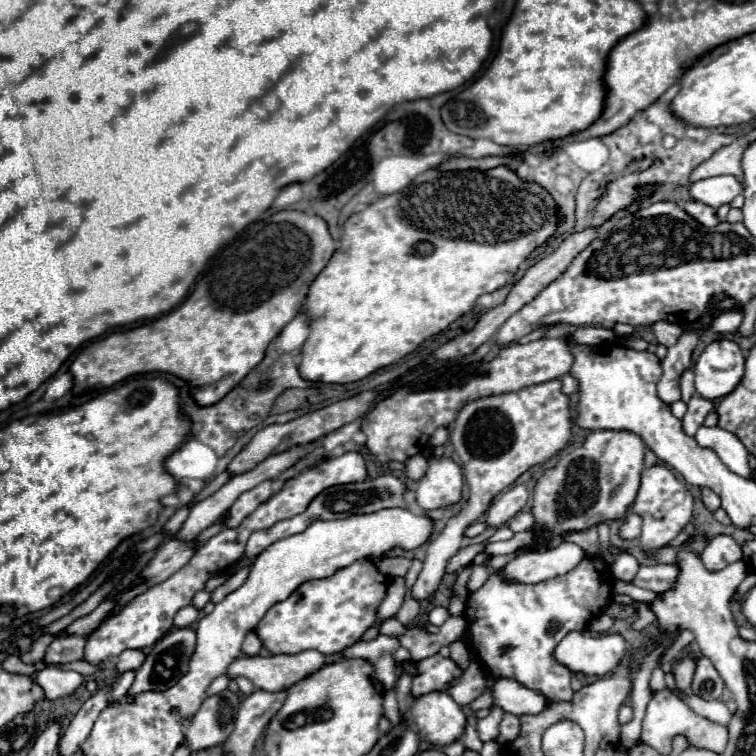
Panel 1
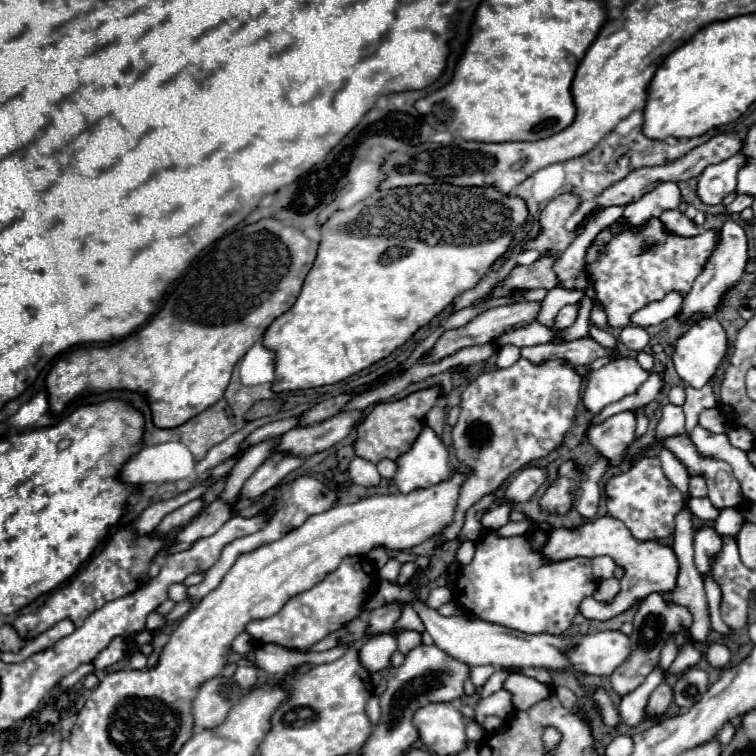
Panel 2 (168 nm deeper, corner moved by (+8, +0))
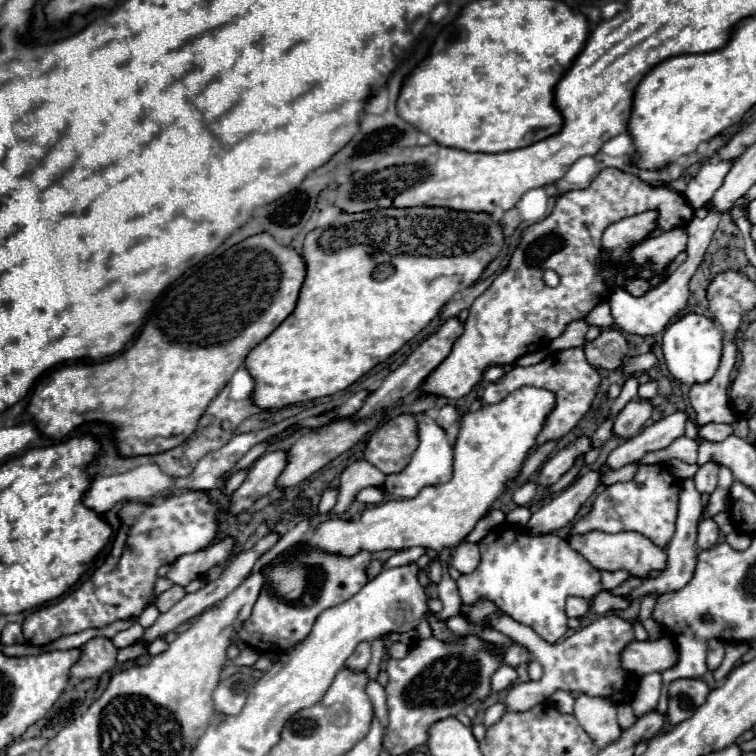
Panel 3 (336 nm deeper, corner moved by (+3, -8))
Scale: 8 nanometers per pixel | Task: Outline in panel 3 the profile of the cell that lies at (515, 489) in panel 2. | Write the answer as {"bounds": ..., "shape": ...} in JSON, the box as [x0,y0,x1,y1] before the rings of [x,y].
{"bounds":[537,436,591,486],"shape":[[[585,436],[577,438],[571,446],[563,448],[557,456],[549,458],[549,460],[543,464],[543,468],[539,470],[537,484],[539,484],[539,486],[551,486],[551,484],[555,484],[555,482],[573,466],[575,458],[577,458],[579,454],[585,454],[589,448],[591,448],[591,440],[589,440],[589,438],[585,438]]]}

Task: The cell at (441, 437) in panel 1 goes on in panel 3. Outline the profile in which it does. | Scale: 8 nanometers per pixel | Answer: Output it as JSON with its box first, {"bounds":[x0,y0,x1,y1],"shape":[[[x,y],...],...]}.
{"bounds":[435,406,457,430],"shape":[[[443,406],[443,408],[437,412],[437,418],[435,418],[435,422],[437,422],[443,430],[447,430],[455,420],[457,420],[457,408],[455,408],[455,406]]]}

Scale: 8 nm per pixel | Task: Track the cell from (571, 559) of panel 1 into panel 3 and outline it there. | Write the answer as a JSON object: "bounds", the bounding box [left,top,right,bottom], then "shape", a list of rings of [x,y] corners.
{"bounds":[567,530,667,578],"shape":[[[591,530],[587,534],[573,534],[567,540],[575,552],[579,552],[587,562],[599,571],[625,570],[635,578],[649,578],[651,572],[663,572],[667,568],[667,554],[663,548],[655,546],[651,540],[637,532],[607,534],[601,530]]]}

